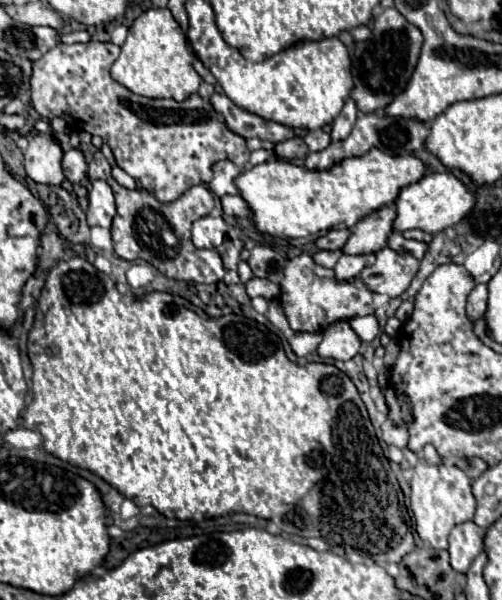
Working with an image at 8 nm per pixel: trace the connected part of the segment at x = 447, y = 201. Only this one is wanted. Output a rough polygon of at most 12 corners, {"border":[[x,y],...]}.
{"border":[[451,171],[401,189],[395,231],[441,233],[475,207]]}

